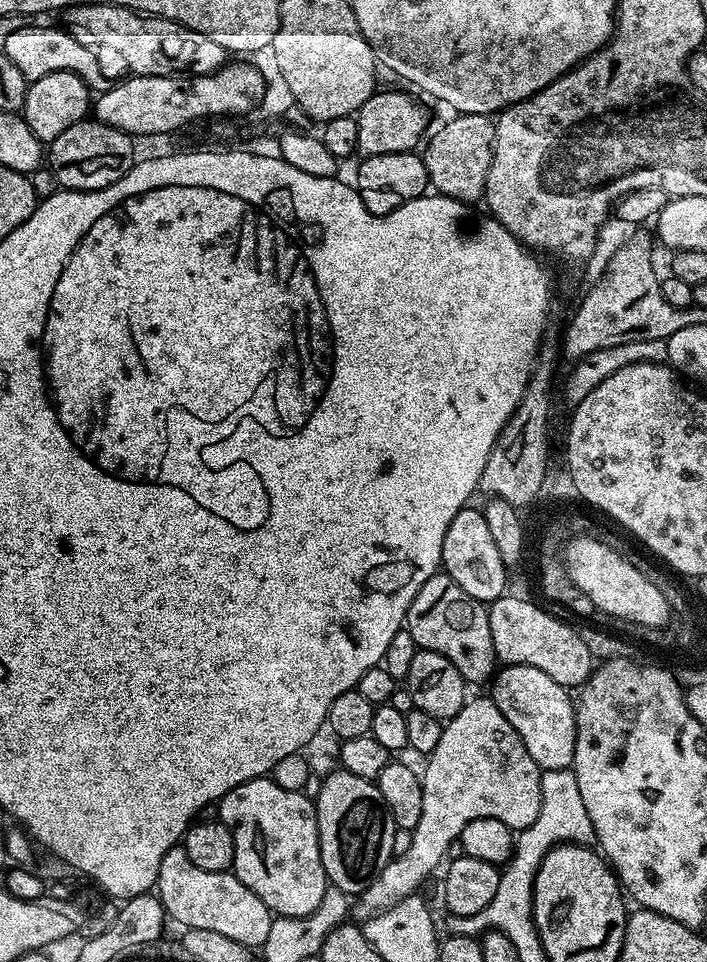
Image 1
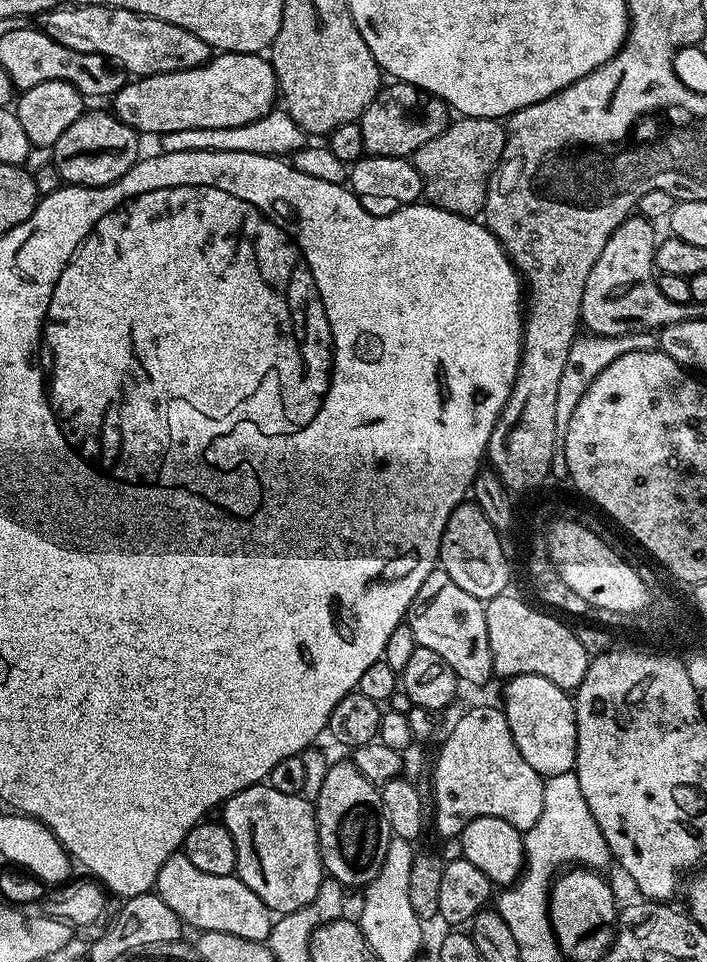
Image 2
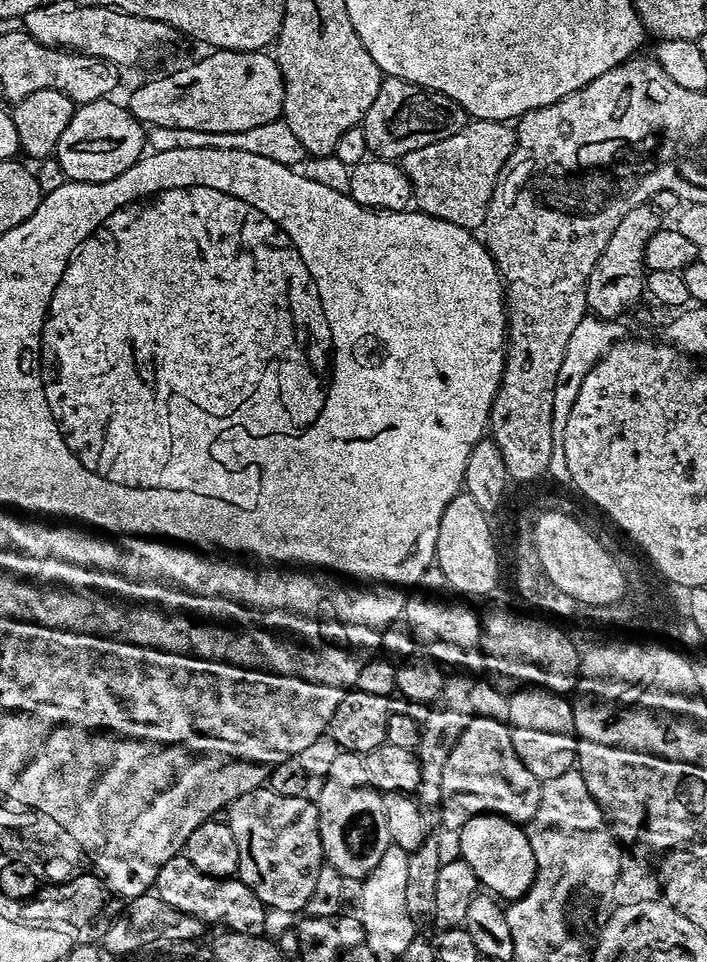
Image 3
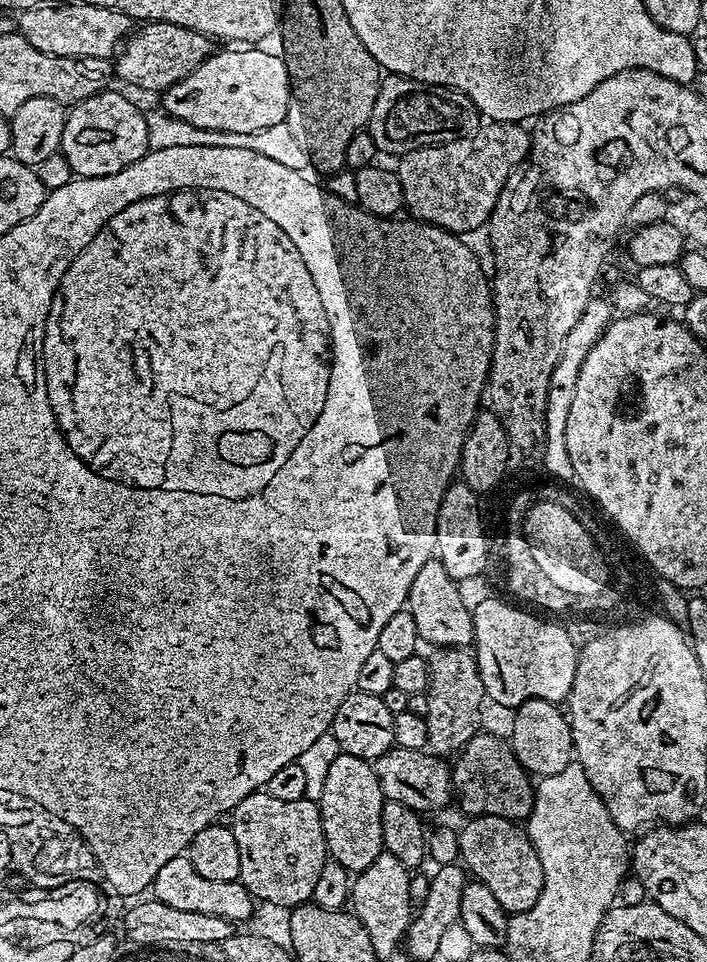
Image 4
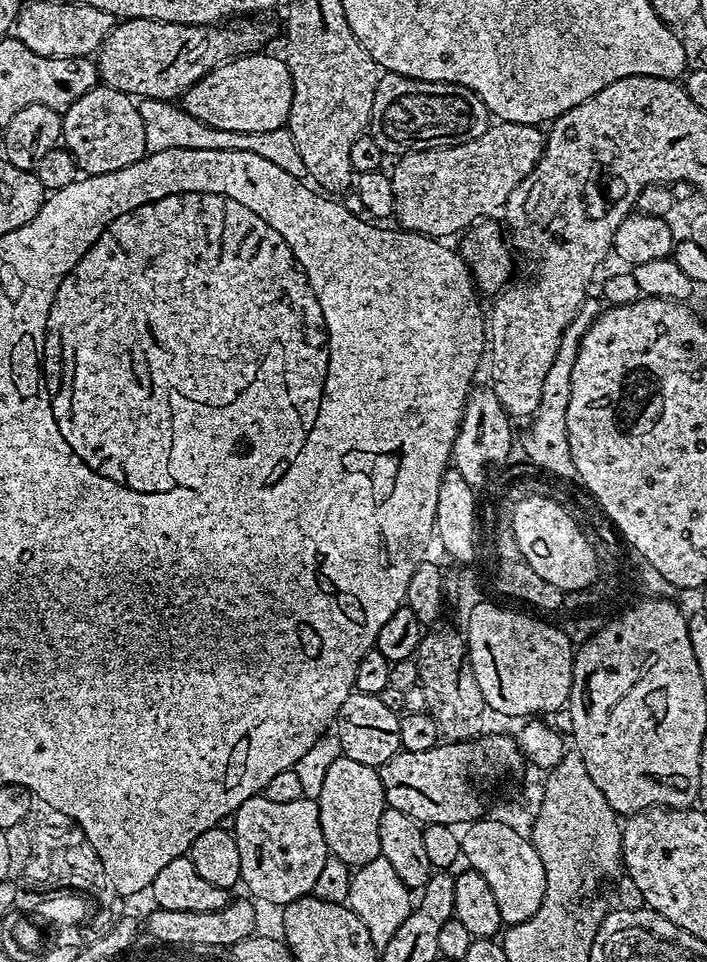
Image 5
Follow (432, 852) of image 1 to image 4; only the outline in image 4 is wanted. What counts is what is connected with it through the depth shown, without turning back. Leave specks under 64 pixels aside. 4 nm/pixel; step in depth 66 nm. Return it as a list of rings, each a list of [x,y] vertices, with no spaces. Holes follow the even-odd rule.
[[[485,734],[476,735],[467,745],[463,747],[459,755],[455,757],[455,760],[454,767],[452,768],[452,783],[455,791],[458,793],[458,800],[460,796],[461,810],[468,812],[467,815],[469,817],[488,814],[493,811],[491,784],[492,776],[500,776],[499,815],[509,818],[527,818],[530,813],[532,813],[532,797],[534,795],[534,788],[531,783],[528,785],[528,780],[530,780],[529,773],[521,767],[521,764],[516,760],[516,756],[511,747],[509,747],[503,739]]]

